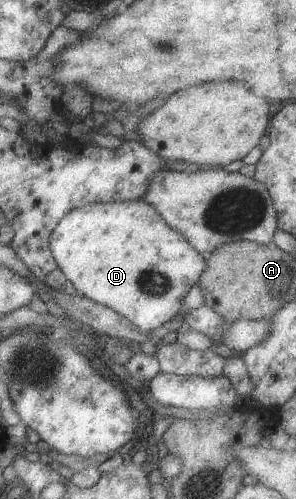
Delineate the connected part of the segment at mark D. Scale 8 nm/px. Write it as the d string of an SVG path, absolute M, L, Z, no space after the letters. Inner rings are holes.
M143 199L91 203L72 209L53 230L51 248L57 264L79 293L117 310L141 332L151 332L180 315L187 292L200 282L208 266L203 254L181 232L171 228L157 208Z

